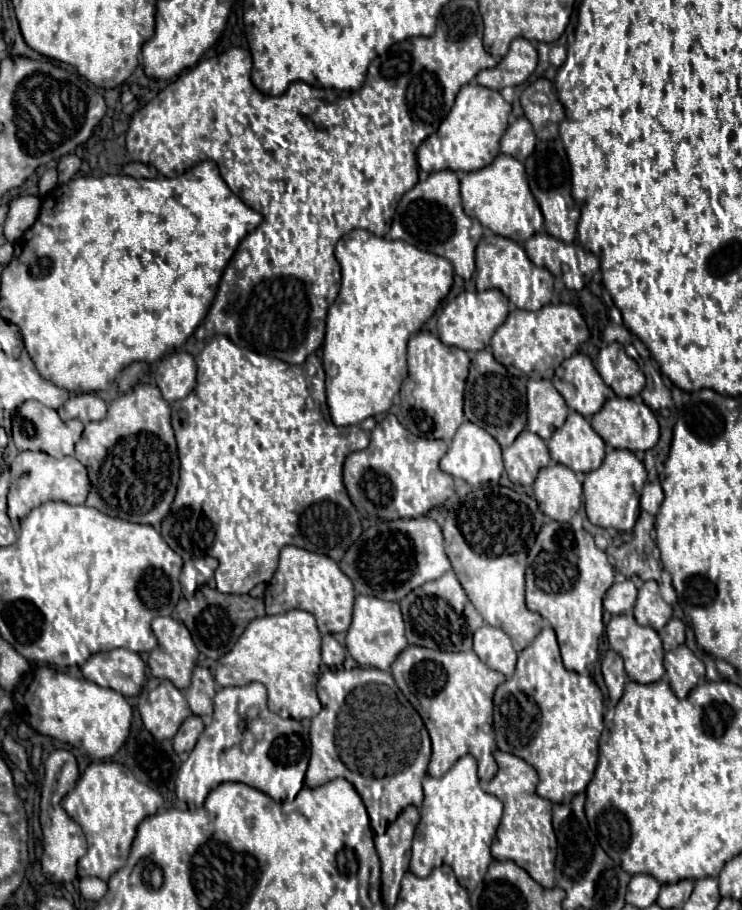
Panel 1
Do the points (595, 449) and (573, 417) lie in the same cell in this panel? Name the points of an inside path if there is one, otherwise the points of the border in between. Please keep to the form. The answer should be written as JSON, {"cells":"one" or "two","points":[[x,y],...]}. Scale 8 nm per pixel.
{"cells":"one","points":[[594,445],[582,440]]}

